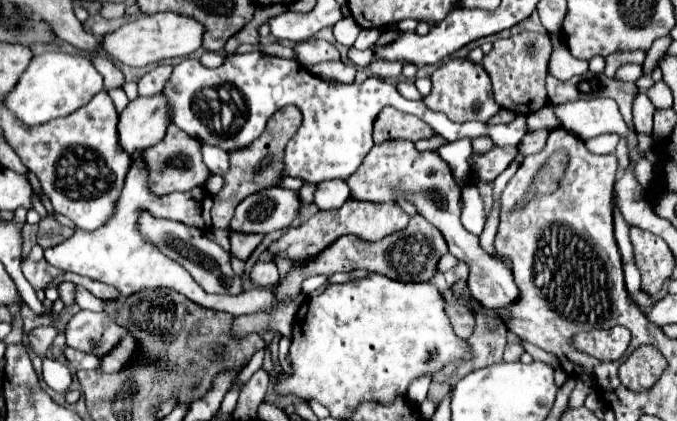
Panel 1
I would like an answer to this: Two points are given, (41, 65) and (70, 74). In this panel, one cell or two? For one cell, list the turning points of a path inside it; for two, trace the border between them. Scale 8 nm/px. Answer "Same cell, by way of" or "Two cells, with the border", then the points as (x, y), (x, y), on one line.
Same cell, by way of (62, 76)

